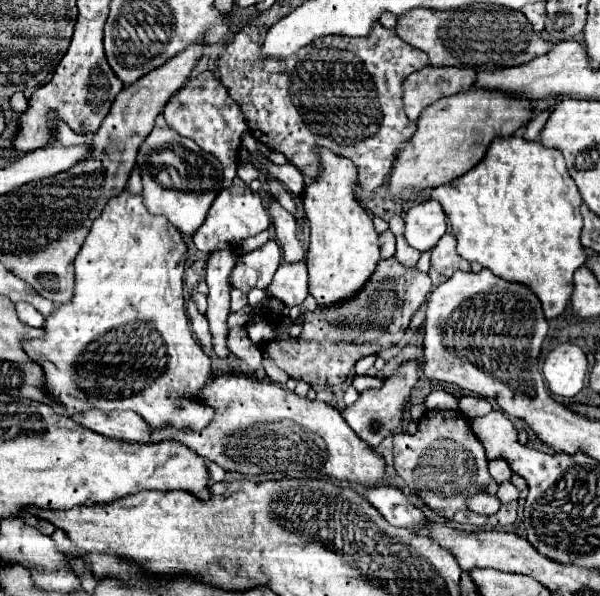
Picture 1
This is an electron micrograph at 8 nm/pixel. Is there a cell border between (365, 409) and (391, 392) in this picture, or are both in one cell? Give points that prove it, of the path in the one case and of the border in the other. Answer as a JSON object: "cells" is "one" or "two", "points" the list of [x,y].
{"cells":"one","points":[[381,406]]}

